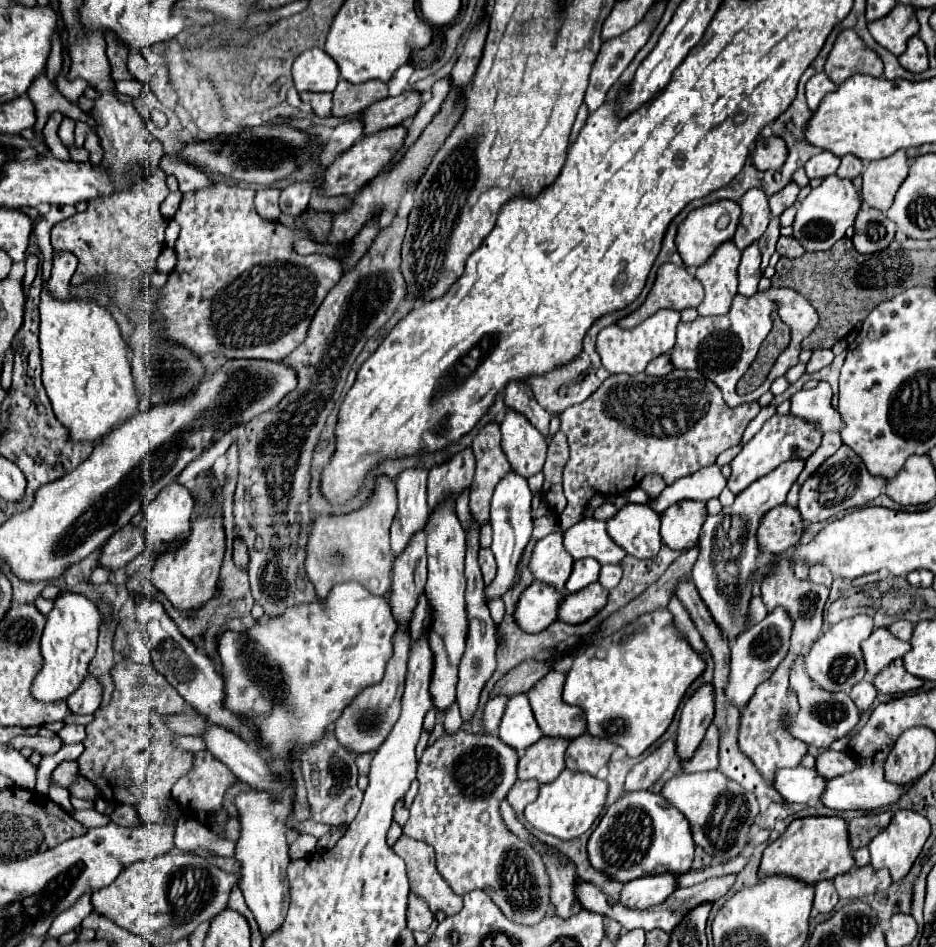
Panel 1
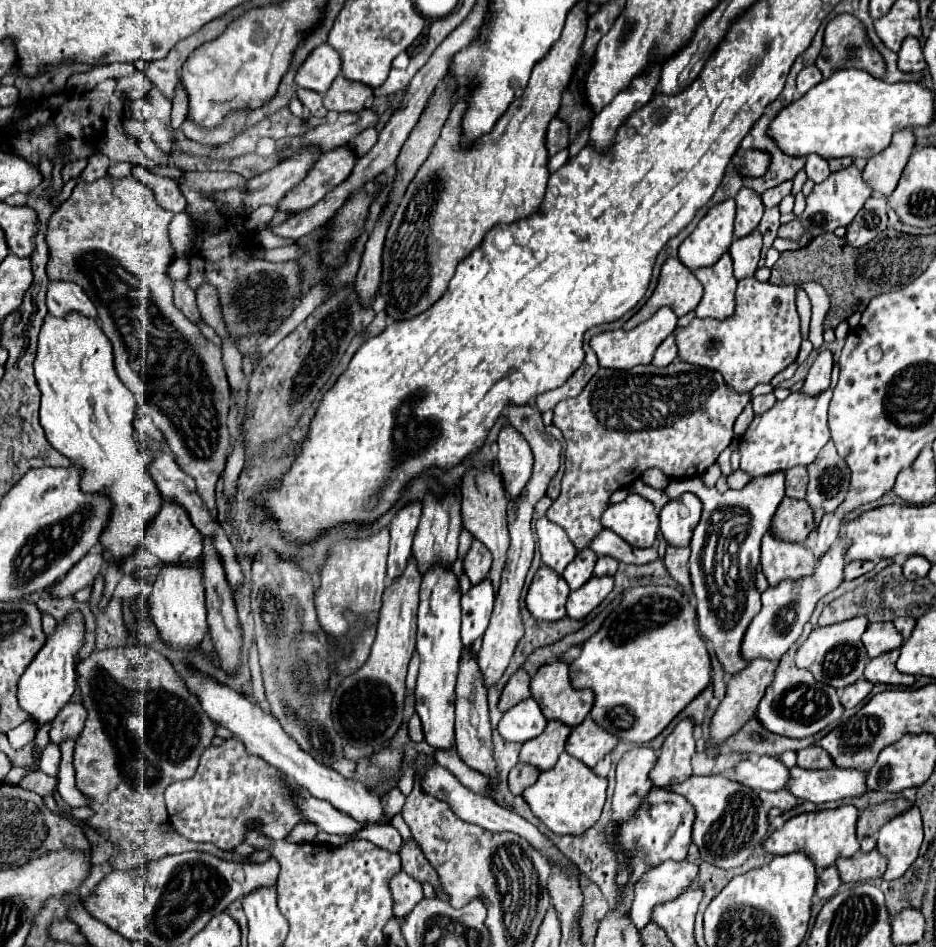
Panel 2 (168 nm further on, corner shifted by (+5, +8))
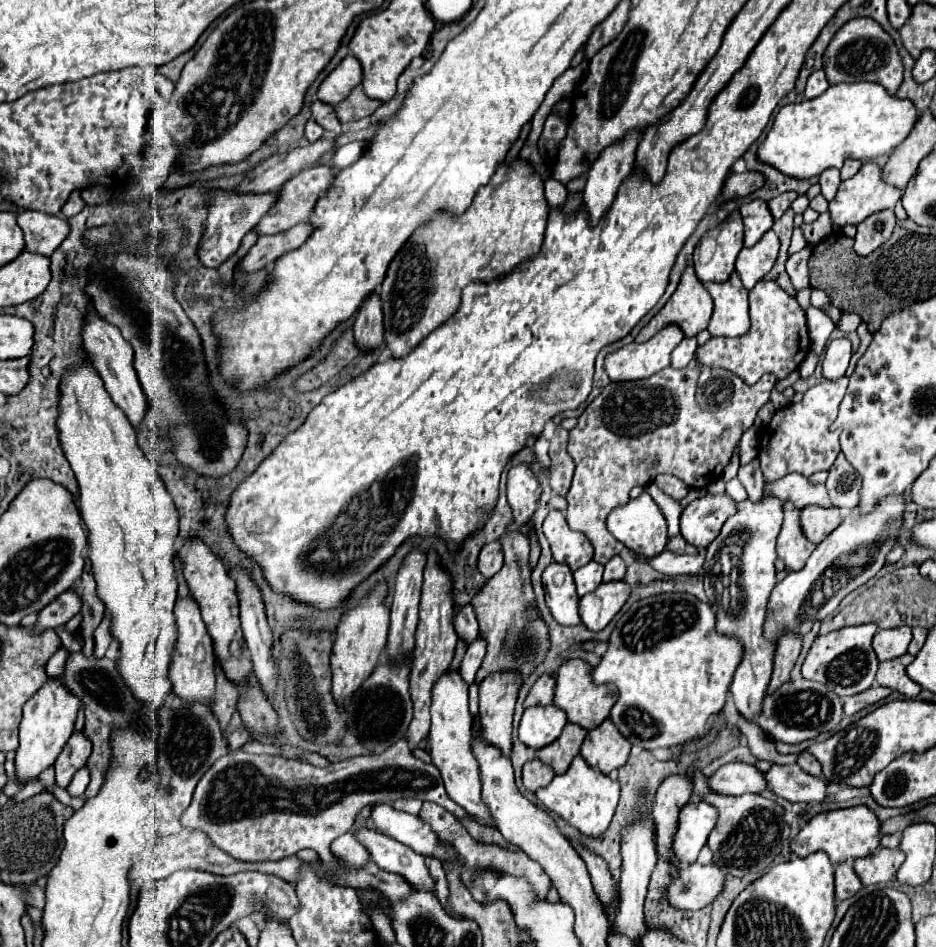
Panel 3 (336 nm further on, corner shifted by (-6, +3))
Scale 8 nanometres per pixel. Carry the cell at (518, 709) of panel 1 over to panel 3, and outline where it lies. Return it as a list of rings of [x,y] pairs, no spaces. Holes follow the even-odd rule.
[[[556,705],[528,707],[522,715],[518,737],[532,749],[542,749],[556,741],[566,725],[566,713]]]

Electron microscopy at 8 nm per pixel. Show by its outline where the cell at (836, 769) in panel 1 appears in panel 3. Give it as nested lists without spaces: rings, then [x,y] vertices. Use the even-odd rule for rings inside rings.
[[[802,751],[802,753],[798,755],[798,765],[800,765],[808,775],[822,777],[822,767],[820,767],[820,763],[818,763],[816,757],[810,755],[808,751]]]

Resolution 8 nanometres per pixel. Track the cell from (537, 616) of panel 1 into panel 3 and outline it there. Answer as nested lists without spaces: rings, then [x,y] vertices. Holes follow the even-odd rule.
[[[552,561],[542,573],[542,585],[546,589],[546,605],[560,625],[578,625],[578,595],[572,579],[572,571],[564,563]]]

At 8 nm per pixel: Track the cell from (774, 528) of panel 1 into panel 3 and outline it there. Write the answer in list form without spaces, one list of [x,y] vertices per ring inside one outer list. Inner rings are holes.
[[[808,505],[802,509],[800,523],[802,523],[802,531],[806,533],[806,537],[818,545],[842,523],[842,513],[838,507]]]

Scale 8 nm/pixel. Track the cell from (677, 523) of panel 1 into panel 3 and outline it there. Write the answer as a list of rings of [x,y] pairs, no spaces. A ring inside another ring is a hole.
[[[708,493],[700,499],[694,499],[680,517],[682,537],[690,545],[704,549],[712,539],[716,539],[716,533],[720,533],[724,521],[728,521],[732,513],[736,513],[736,501],[726,493]]]

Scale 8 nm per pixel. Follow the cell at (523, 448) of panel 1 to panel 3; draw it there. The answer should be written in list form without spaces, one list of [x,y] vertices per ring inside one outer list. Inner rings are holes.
[[[518,465],[508,473],[508,503],[514,513],[514,523],[518,527],[528,525],[538,509],[540,485],[528,465]]]

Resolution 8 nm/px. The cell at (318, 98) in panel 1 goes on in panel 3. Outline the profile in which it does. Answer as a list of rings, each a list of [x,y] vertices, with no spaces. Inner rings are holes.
[[[314,101],[312,103],[312,119],[326,131],[332,131],[336,135],[342,133],[342,127],[340,127],[340,121],[334,113],[334,107],[332,105],[326,105],[322,101]]]

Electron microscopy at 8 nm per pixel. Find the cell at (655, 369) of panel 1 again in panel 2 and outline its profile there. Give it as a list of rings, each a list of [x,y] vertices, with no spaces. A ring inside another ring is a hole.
[[[669,336],[659,348],[657,348],[657,352],[655,352],[655,356],[653,356],[653,366],[669,366],[673,360],[675,360],[675,356],[677,356],[677,346],[675,346],[675,338],[673,336]]]

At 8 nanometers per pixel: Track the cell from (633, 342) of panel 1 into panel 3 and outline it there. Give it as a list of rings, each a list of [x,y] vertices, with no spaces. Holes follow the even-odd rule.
[[[668,325],[646,343],[630,343],[624,349],[608,355],[604,369],[610,381],[648,379],[670,365],[670,353],[682,339],[682,331],[676,329],[676,325]]]

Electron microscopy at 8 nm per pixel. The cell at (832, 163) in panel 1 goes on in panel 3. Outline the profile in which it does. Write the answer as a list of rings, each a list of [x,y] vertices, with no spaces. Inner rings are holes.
[[[826,169],[820,175],[820,187],[822,187],[822,195],[826,197],[826,201],[832,201],[836,197],[838,185],[840,185],[840,173],[838,173],[838,169]]]

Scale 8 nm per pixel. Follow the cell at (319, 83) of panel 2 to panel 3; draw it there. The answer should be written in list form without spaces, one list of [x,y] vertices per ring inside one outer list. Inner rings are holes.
[[[348,55],[320,85],[318,89],[318,99],[336,105],[348,97],[348,93],[362,83],[362,65],[356,57]]]

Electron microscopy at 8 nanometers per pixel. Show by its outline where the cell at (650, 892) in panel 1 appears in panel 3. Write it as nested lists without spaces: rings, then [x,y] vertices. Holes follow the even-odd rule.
[[[714,863],[680,865],[680,877],[668,887],[668,901],[678,909],[702,909],[724,891],[726,875]]]

